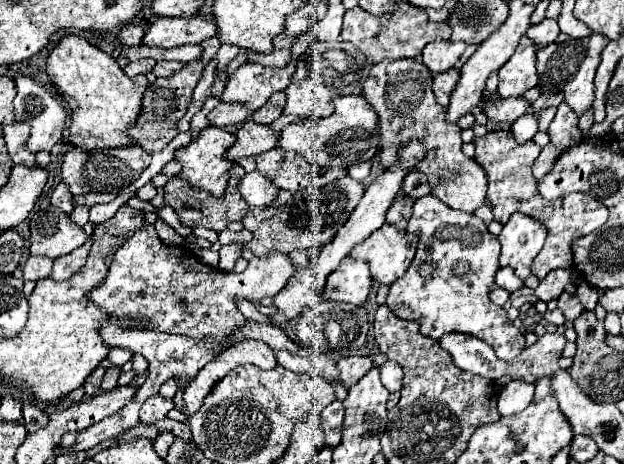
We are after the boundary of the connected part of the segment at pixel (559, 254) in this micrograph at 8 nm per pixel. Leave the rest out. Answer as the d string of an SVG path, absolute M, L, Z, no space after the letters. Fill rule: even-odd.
M497 130L497 132L487 132L483 138L475 138L473 144L475 144L475 160L485 170L487 180L489 180L487 202L493 206L495 220L505 224L513 212L523 212L527 216L537 218L539 222L547 226L547 240L533 260L533 274L539 278L545 278L555 268L571 268L573 266L573 254L571 254L573 238L583 238L591 234L593 230L601 228L607 220L607 208L585 192L569 194L553 202L543 200L537 192L537 180L531 172L533 160L541 152L541 148L535 142L517 144L509 130Z

